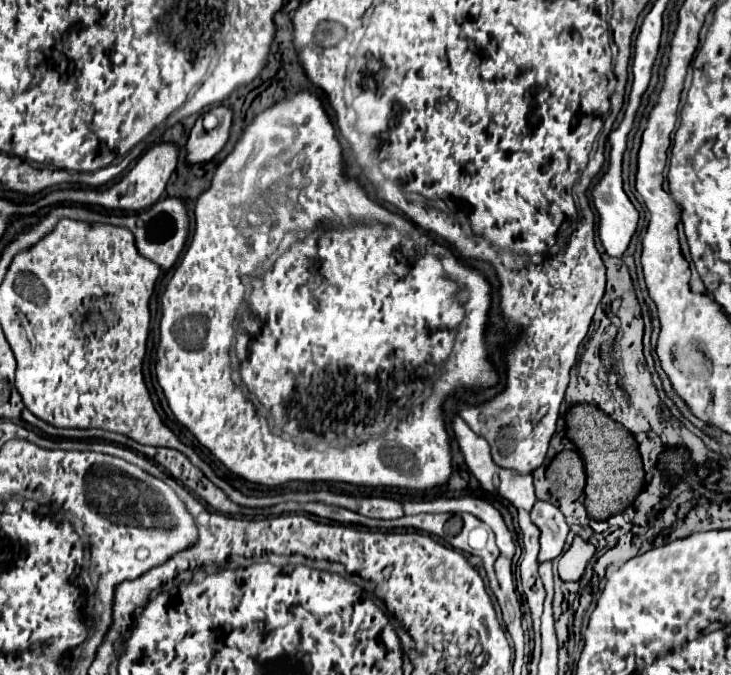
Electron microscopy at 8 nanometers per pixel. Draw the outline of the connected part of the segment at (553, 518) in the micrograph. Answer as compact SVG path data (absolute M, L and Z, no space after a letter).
M537 501L531 509L531 519L541 529L539 563L555 559L563 551L565 537L569 533L563 513L549 501Z

